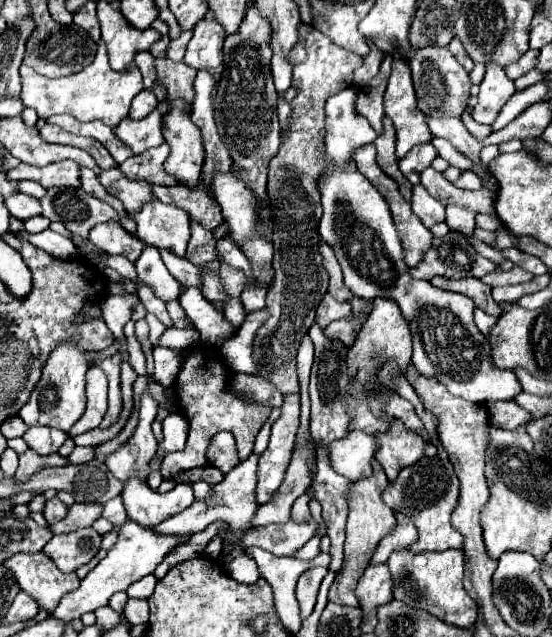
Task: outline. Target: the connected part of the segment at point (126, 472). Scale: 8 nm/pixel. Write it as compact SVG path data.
M145 392L143 398L141 398L141 410L139 410L141 422L139 422L133 438L127 440L105 462L107 468L123 484L131 476L139 476L147 484L147 476L151 472L149 462L151 462L151 456L155 454L155 448L157 448L157 440L155 440L155 436L151 432L151 422L155 420L155 414L157 414L157 404L149 396L149 392Z

